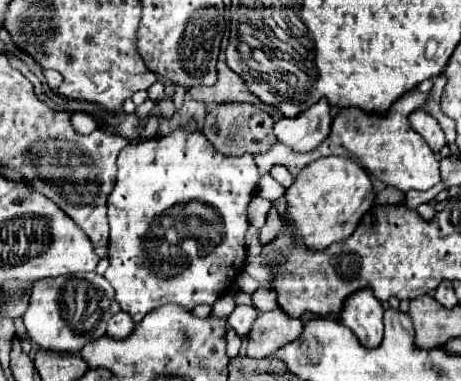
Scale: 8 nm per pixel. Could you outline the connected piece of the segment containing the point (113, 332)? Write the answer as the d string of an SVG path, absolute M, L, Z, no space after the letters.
M120 311L116 313L114 317L110 317L110 325L108 325L108 331L106 335L108 337L116 337L116 339L126 339L130 333L134 331L134 321L128 313Z

